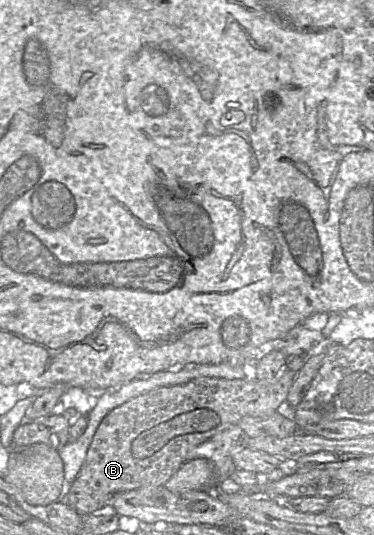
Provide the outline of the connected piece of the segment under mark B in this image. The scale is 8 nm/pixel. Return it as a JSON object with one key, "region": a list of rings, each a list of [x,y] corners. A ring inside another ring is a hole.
{"region":[[[304,356],[290,358],[287,370],[273,382],[200,377],[184,384],[157,388],[128,400],[102,419],[76,478],[67,489],[65,487],[65,493],[58,501],[81,516],[87,516],[107,505],[118,492],[163,486],[187,461],[187,455],[201,443],[237,425],[244,416],[256,417],[277,411],[279,405],[286,401],[289,389],[305,360]]]}

